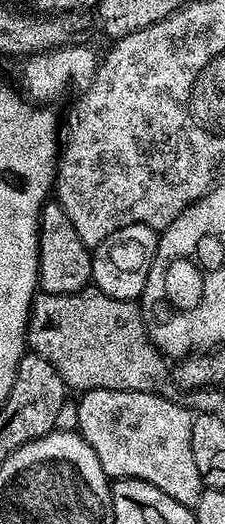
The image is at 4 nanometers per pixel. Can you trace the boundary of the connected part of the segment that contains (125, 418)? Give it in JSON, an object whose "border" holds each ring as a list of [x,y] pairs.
{"border":[[[95,389],[84,392],[77,399],[77,413],[77,431],[88,441],[91,449],[95,449],[95,457],[99,457],[99,465],[103,465],[103,473],[108,475],[110,480],[142,479],[155,485],[155,489],[163,489],[163,493],[179,501],[179,505],[196,508],[203,484],[199,477],[199,469],[195,465],[195,457],[191,454],[193,415],[188,407],[163,395]]]}

